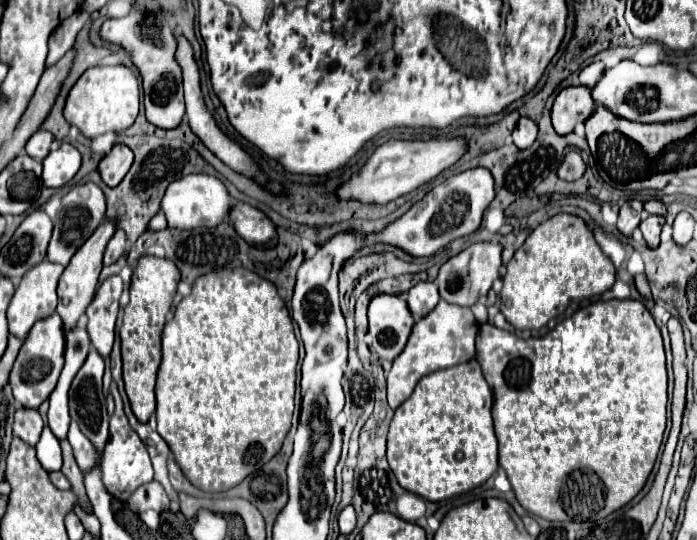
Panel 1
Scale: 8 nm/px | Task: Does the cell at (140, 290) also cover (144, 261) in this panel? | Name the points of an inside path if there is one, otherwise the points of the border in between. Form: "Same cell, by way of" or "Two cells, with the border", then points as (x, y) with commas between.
Same cell, by way of (150, 283)

